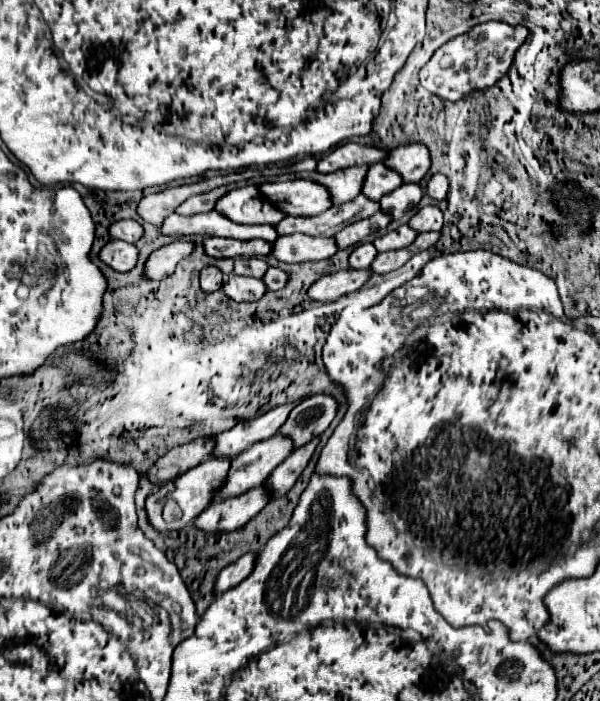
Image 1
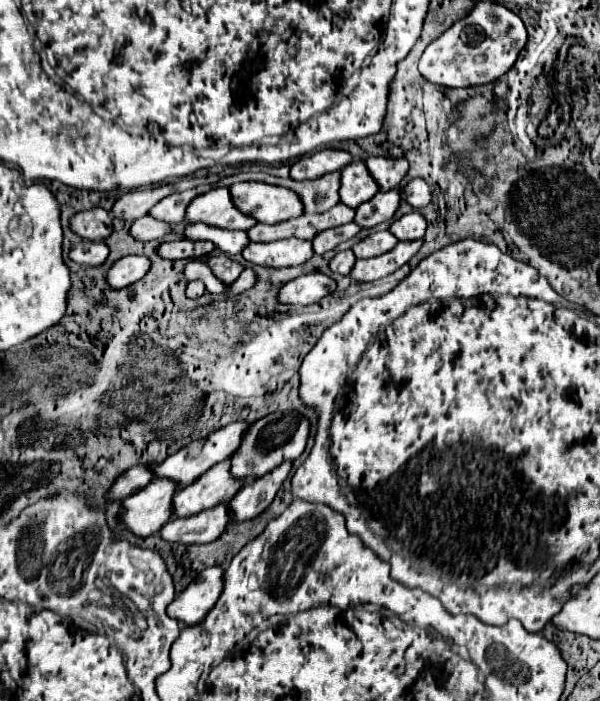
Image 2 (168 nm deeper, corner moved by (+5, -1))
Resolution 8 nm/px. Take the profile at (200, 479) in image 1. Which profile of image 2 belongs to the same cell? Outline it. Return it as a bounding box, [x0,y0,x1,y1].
[121,479,179,537]

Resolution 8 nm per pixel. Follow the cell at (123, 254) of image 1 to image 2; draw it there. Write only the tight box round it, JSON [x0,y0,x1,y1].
[69,241,109,267]

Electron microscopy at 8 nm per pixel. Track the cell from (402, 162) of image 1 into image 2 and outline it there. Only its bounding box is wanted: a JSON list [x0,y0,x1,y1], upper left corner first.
[365,157,409,191]

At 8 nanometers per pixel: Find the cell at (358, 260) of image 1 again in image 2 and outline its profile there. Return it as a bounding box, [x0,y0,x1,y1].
[329,249,357,275]

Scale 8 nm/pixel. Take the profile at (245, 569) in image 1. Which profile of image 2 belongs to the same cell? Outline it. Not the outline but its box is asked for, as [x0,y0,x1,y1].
[167,567,223,625]

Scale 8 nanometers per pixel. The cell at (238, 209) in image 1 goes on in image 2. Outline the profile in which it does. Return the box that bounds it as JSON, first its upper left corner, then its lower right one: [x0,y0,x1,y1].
[187,187,257,231]

